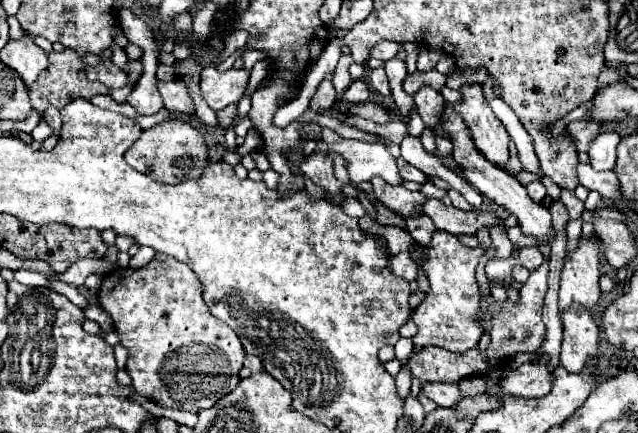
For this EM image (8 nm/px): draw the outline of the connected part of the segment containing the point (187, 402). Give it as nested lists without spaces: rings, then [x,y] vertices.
[[[156,255],[142,269],[114,269],[104,275],[98,291],[102,309],[112,315],[116,333],[120,335],[122,345],[130,351],[126,371],[132,377],[132,385],[136,385],[136,393],[154,399],[160,407],[200,413],[202,409],[212,407],[220,397],[224,397],[224,393],[232,393],[240,383],[238,373],[246,357],[244,347],[236,333],[210,313],[202,299],[202,291],[204,285],[192,269],[166,255]]]

